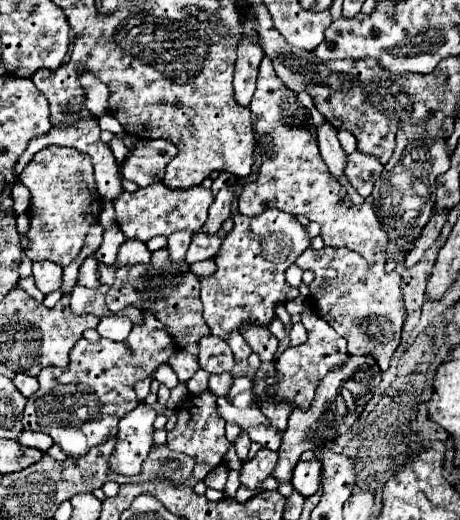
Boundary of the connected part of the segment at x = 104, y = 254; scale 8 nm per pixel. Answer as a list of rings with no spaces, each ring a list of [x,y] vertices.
[[[112,227],[104,233],[102,245],[96,253],[98,259],[114,259],[114,255],[118,253],[118,247],[122,245],[122,241],[126,241],[126,237],[122,235],[122,231],[118,231],[118,227]]]

